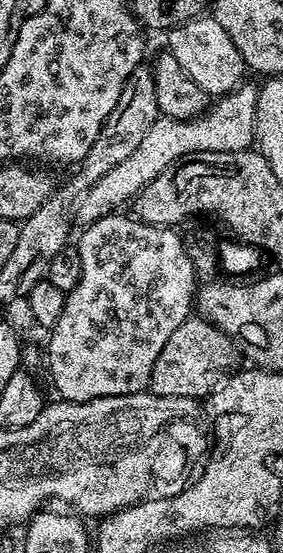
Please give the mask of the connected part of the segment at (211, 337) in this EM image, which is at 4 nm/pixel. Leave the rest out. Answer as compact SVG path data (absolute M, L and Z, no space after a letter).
M190 316L178 324L178 328L174 328L170 340L166 340L166 348L158 352L148 386L151 393L158 396L204 400L216 389L221 379L237 369L236 361L241 361L241 358L241 351L229 334L219 330L207 318Z

